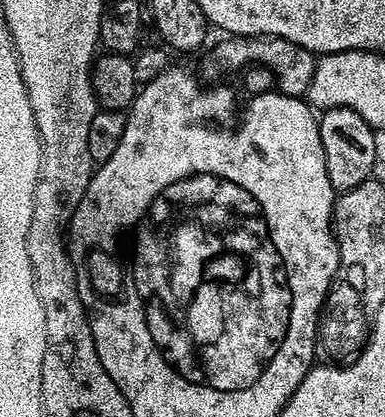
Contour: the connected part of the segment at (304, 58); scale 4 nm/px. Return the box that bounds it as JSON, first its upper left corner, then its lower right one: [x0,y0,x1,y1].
[206,35,316,98]

